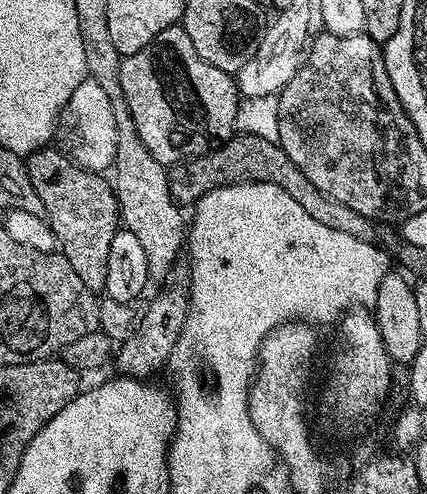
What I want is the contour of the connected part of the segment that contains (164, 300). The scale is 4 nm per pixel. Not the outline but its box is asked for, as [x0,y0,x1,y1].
[114,288,188,379]

